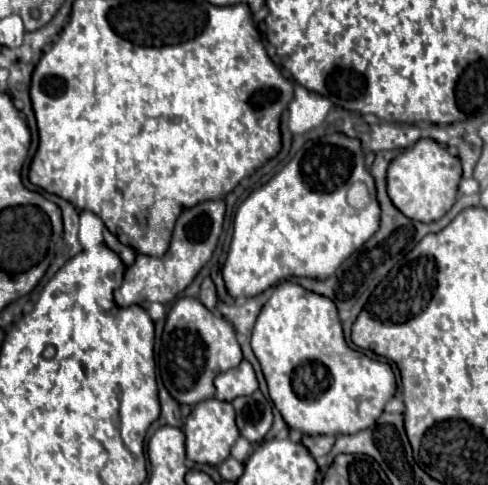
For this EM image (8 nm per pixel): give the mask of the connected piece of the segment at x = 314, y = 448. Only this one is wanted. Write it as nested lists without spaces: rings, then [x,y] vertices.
[[[318,435],[318,437],[302,437],[302,445],[310,451],[310,455],[314,459],[326,455],[332,449],[332,441],[336,441],[336,437],[328,437],[328,435]]]

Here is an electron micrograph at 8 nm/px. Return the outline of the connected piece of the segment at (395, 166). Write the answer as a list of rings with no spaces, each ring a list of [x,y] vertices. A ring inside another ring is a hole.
[[[420,139],[412,147],[404,149],[388,167],[388,197],[394,207],[408,219],[420,223],[434,223],[454,205],[462,167],[458,157],[452,157],[442,145],[432,139]]]

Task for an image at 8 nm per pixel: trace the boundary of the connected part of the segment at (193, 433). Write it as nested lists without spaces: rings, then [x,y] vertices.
[[[214,397],[208,401],[200,401],[198,405],[192,407],[192,413],[186,419],[184,435],[186,435],[186,457],[190,461],[218,467],[222,461],[228,459],[230,449],[232,449],[234,441],[238,439],[232,405],[224,403],[224,401],[216,401]]]

